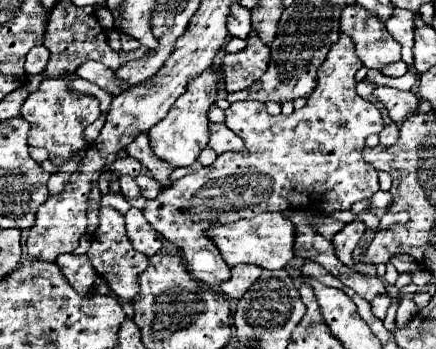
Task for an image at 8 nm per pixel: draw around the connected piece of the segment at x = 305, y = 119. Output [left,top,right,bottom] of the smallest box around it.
[145,33,383,287]

